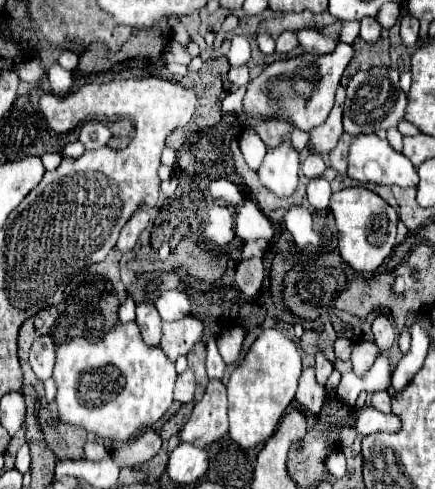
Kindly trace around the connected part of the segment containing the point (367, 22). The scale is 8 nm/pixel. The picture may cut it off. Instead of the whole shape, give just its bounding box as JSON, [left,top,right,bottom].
[359,17,381,41]

